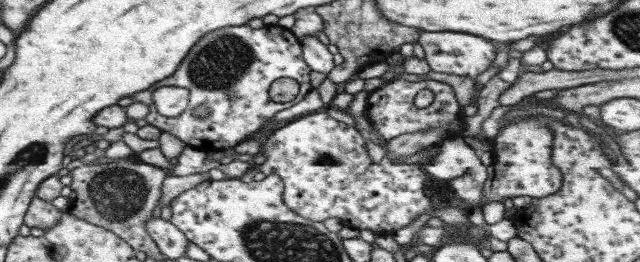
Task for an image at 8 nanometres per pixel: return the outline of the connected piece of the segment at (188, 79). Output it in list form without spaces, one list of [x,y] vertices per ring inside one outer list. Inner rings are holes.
[[[248,24],[230,29],[222,27],[198,39],[174,71],[174,75],[156,83],[146,92],[132,95],[132,98],[134,102],[146,104],[150,108],[150,113],[145,118],[147,124],[198,149],[202,156],[229,147],[234,148],[247,140],[250,134],[258,132],[276,113],[302,101],[313,89],[310,71],[310,66],[303,58],[299,38],[291,30],[279,25],[265,25],[259,29],[252,29]],[[280,77],[295,79],[300,86],[298,96],[288,103],[274,103],[270,99],[270,85]],[[166,86],[189,90],[190,102],[179,117],[163,117],[153,107],[153,92]],[[201,106],[207,108],[205,117],[195,115],[195,110]]]

